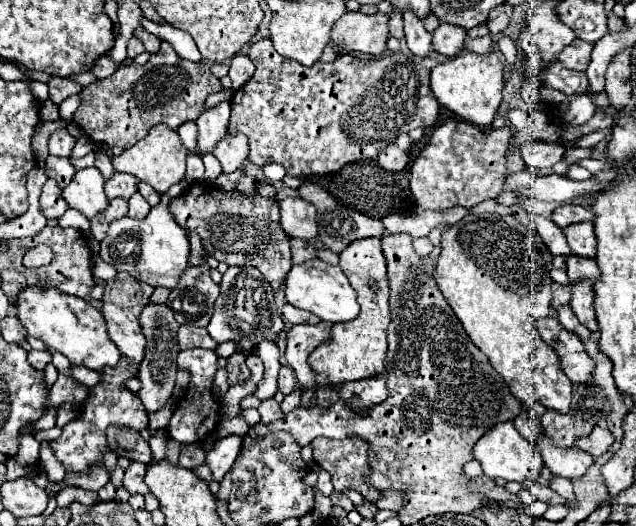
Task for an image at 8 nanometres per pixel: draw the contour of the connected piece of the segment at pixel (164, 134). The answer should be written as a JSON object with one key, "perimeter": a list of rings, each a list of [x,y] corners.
{"perimeter":[[[156,124],[132,148],[124,150],[120,156],[114,156],[112,164],[114,164],[114,170],[116,172],[132,174],[138,180],[150,184],[158,194],[164,194],[170,186],[178,184],[184,178],[184,172],[186,172],[186,156],[188,156],[188,150],[182,146],[176,130],[170,130],[164,124]]]}

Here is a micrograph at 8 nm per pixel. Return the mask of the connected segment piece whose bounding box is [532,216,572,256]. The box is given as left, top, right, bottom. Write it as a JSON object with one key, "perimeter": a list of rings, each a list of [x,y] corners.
{"perimeter":[[[536,216],[532,220],[532,224],[538,228],[544,244],[548,246],[548,250],[552,252],[552,256],[570,256],[572,250],[568,248],[568,242],[562,234],[562,230],[550,220],[550,218],[544,218],[544,216]]]}

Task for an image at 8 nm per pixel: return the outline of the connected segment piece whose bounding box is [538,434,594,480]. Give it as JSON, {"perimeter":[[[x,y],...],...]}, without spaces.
{"perimeter":[[[544,434],[540,436],[538,442],[538,450],[544,458],[544,464],[550,468],[552,474],[574,480],[574,478],[582,478],[588,470],[588,466],[592,466],[594,458],[590,454],[584,454],[582,450],[560,450],[558,446],[552,446],[552,442],[548,442],[548,438],[544,438]]]}

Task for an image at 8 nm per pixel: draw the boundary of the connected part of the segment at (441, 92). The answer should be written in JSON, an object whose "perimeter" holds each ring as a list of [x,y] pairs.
{"perimeter":[[[464,50],[456,58],[432,68],[430,88],[442,106],[458,114],[462,120],[484,128],[492,124],[498,112],[498,106],[502,102],[504,66],[494,52],[490,52],[488,56],[480,56],[480,54]]]}

